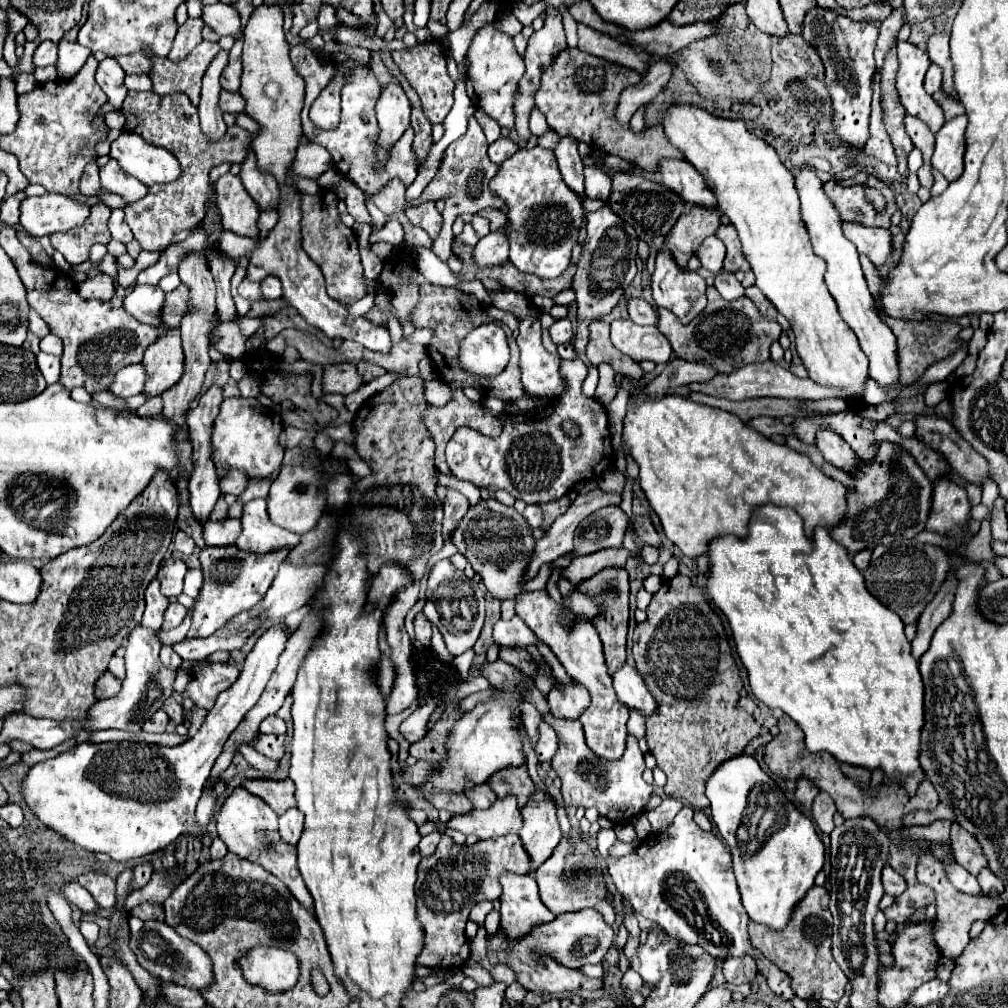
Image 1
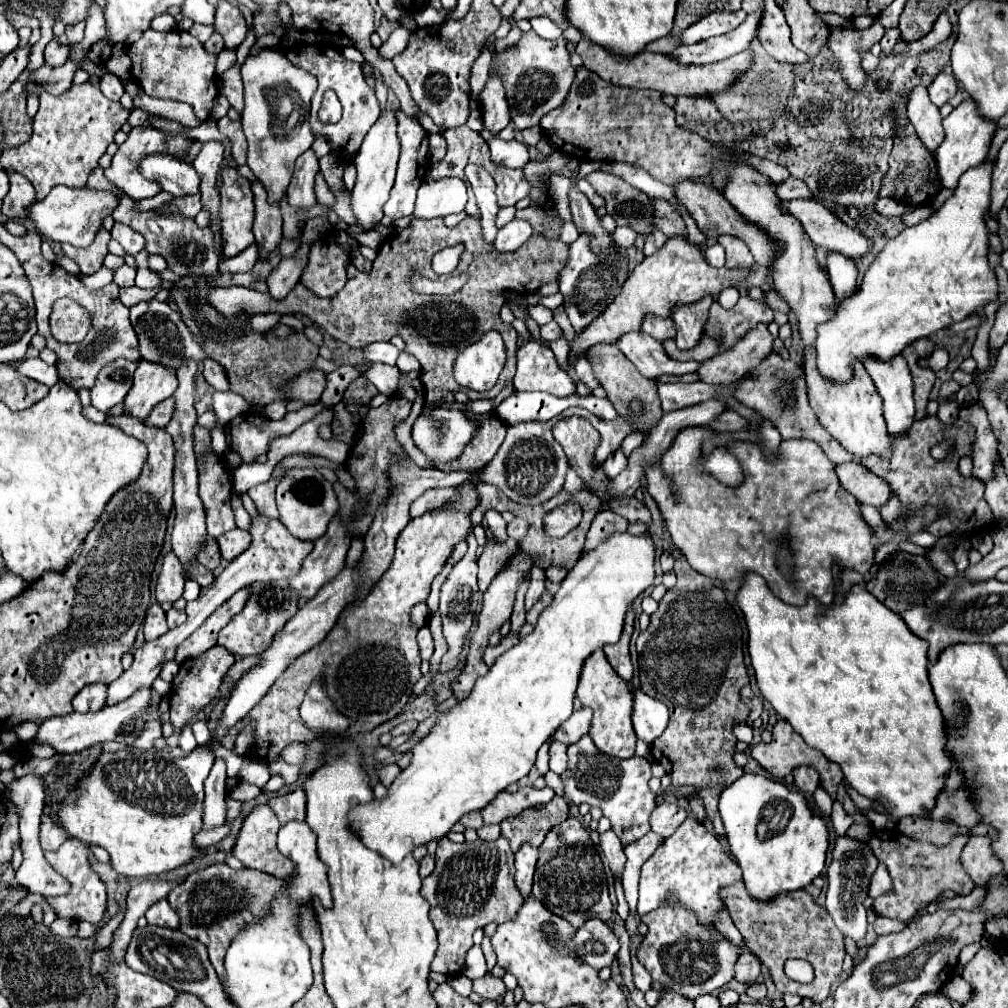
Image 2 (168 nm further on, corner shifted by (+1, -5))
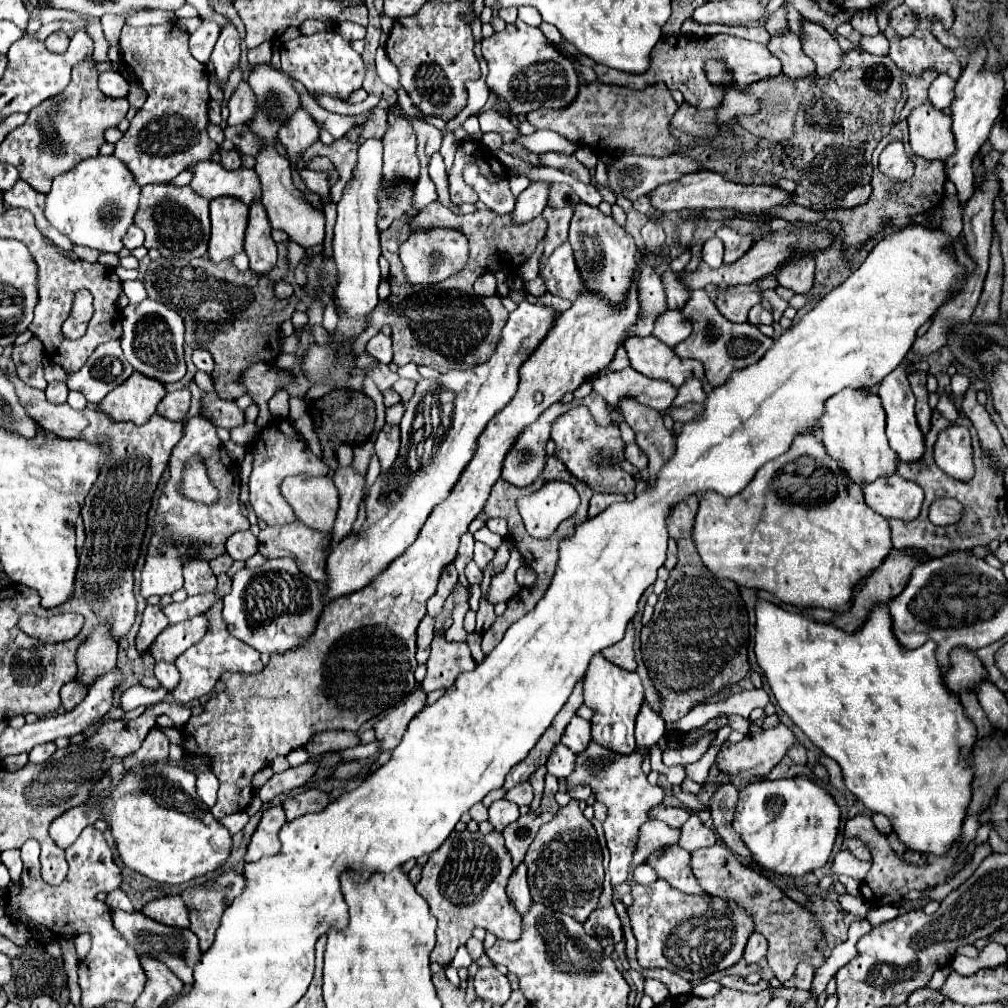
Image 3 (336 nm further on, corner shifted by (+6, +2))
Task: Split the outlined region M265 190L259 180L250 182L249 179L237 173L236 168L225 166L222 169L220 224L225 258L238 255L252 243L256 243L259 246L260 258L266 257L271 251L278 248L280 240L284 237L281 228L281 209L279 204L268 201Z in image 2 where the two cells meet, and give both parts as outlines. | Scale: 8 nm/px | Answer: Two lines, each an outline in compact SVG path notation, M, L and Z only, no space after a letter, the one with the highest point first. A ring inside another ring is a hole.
M225 166L222 169L220 224L225 258L238 255L256 243L252 233L255 209L251 185L252 182L237 173L236 168Z
M259 180L252 182L251 190L255 209L252 233L262 258L278 248L280 240L284 237L281 228L282 214L279 204L268 201L266 189Z

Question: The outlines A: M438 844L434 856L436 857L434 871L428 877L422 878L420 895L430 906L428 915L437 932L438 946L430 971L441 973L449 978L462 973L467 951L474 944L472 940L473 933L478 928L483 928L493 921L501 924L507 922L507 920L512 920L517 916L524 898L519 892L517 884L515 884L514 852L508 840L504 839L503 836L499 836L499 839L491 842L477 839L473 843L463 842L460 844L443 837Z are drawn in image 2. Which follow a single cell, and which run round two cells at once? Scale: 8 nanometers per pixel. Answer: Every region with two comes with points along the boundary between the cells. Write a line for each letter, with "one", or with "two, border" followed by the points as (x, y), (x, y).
A: one

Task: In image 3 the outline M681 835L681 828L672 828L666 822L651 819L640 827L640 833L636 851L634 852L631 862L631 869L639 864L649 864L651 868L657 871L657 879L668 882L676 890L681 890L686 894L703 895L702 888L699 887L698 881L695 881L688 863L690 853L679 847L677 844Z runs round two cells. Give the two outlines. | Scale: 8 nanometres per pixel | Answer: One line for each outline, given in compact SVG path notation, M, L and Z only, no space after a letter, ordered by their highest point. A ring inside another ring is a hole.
M651 819L640 827L636 851L631 862L631 869L645 864L652 852L667 845L677 844L681 828L672 828L666 822Z
M679 844L667 845L650 854L645 864L657 871L657 879L668 882L676 890L686 894L703 895L698 881L695 881L688 863L690 853L679 847Z

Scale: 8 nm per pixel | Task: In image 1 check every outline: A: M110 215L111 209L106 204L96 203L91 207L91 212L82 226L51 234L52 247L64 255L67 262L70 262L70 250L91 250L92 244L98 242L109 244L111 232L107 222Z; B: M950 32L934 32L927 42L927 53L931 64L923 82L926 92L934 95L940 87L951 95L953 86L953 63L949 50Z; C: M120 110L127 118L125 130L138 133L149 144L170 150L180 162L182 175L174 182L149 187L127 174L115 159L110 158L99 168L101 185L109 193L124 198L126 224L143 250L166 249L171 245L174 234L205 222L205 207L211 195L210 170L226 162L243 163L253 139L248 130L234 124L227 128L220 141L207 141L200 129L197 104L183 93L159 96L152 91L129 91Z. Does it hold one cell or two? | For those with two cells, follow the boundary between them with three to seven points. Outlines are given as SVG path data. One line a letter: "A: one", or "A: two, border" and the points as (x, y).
A: one
B: two, border (931, 63), (935, 63), (941, 70), (943, 86)
C: two, border (149, 187), (143, 197), (126, 204)

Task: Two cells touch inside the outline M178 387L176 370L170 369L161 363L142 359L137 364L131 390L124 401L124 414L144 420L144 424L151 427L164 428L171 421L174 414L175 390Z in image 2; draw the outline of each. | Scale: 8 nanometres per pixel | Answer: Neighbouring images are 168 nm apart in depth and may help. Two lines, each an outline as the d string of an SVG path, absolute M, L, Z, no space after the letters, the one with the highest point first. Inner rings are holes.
M142 359L137 364L131 390L124 401L124 414L139 420L147 419L156 403L173 396L177 387L176 370Z
M173 396L156 403L155 407L144 419L144 424L151 427L164 428L167 422L171 421L174 414L174 398Z

